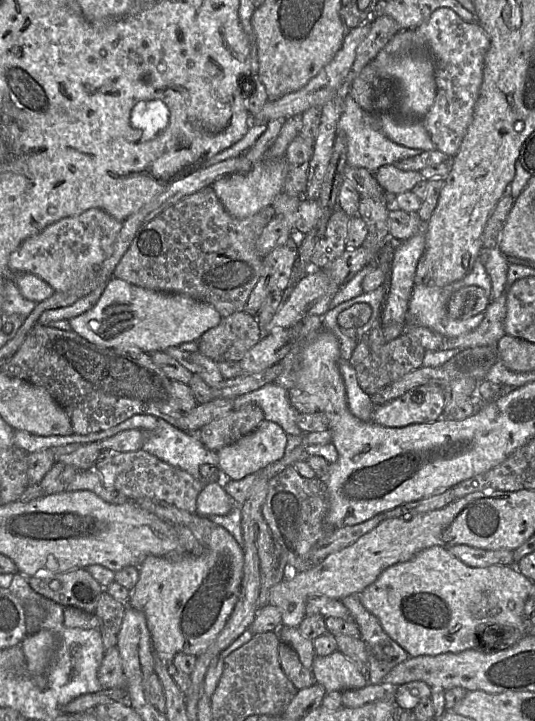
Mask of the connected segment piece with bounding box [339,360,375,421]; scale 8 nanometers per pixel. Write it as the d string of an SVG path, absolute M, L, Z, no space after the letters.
M341 360L339 369L345 384L347 404L351 413L363 421L373 421L375 407L371 396L360 387L355 367L348 361Z

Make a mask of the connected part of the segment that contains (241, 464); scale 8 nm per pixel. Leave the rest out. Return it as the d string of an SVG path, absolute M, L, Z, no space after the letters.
M264 420L253 432L216 452L219 458L218 469L221 481L241 480L259 472L269 464L279 461L285 454L287 441L288 435L281 426L275 422Z

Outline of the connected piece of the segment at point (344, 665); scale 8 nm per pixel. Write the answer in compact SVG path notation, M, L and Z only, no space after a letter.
M337 650L327 656L315 655L311 670L315 683L323 686L327 693L360 689L368 684L355 663Z

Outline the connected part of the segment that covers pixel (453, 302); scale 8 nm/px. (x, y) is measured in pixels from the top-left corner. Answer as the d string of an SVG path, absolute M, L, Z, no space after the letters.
M466 286L457 290L447 304L448 315L452 319L464 320L484 313L490 304L490 297L477 286Z

